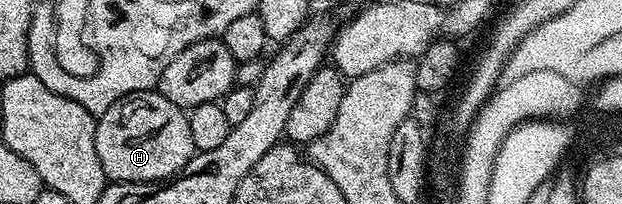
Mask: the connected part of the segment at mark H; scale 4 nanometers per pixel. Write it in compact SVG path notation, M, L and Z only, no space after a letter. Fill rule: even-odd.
M156 89L125 95L119 103L114 103L103 115L97 116L96 157L100 157L100 165L104 165L107 180L119 183L161 183L173 179L195 153L189 114L183 108L172 105L172 101L168 101L168 97Z

